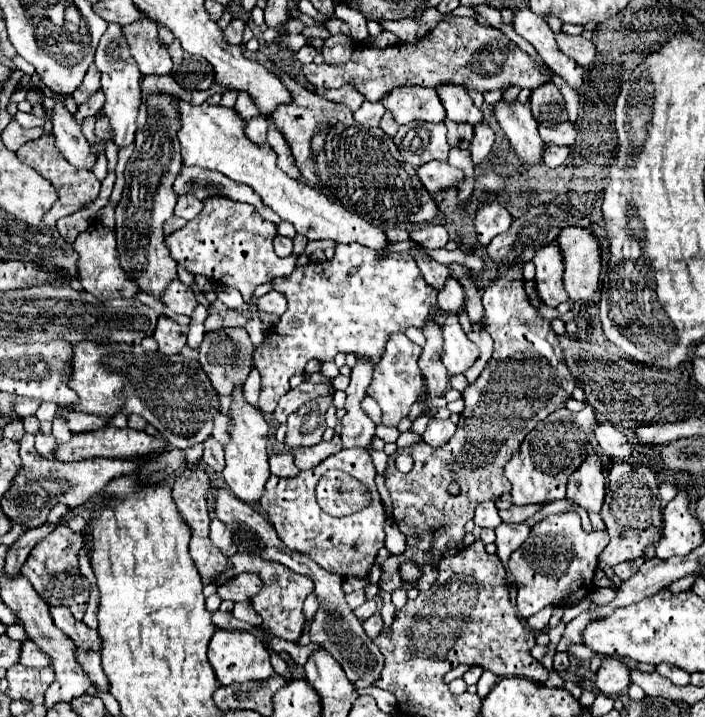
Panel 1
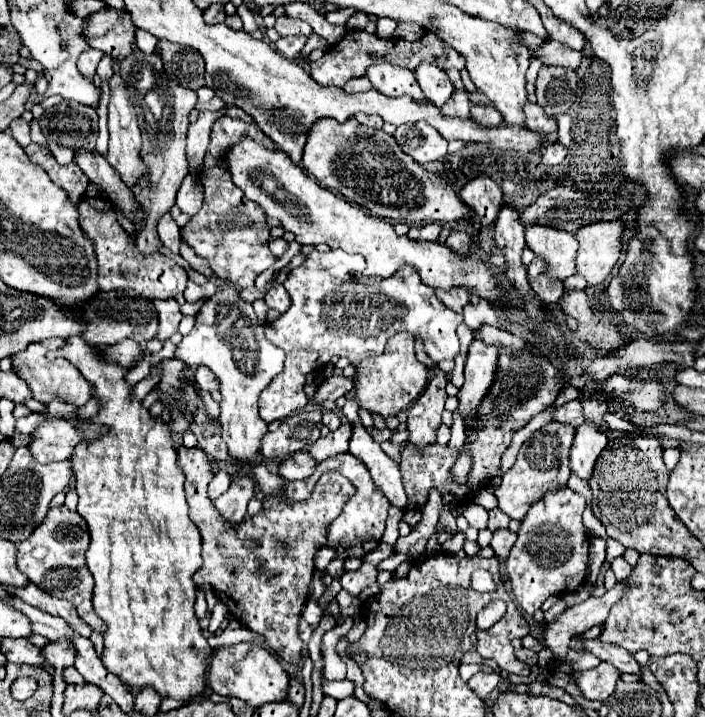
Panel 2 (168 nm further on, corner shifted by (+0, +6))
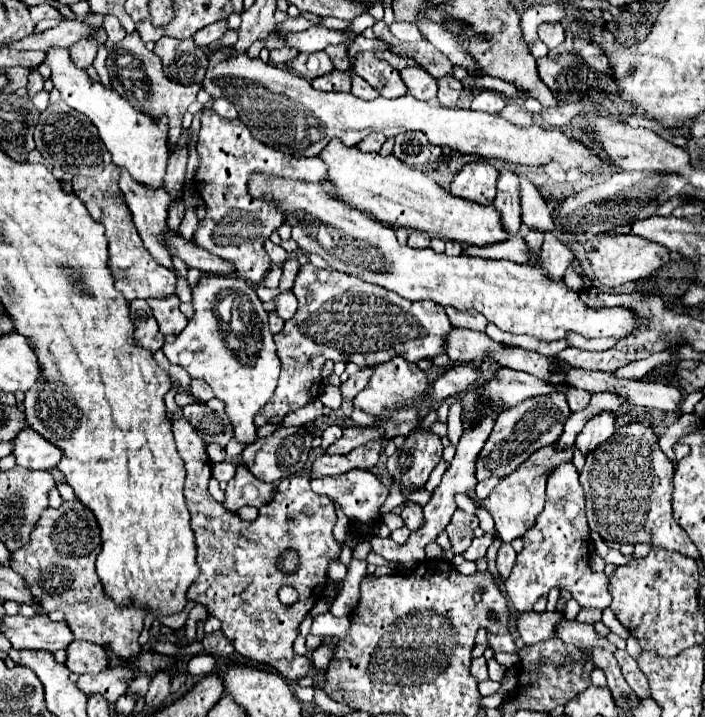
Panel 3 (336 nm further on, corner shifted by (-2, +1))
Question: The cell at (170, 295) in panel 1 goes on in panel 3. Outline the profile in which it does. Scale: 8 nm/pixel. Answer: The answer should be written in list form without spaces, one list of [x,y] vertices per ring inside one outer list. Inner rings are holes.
[[[108,164],[102,174],[94,178],[74,178],[72,188],[74,194],[86,204],[88,212],[92,214],[94,220],[104,224],[106,228],[106,238],[110,242],[110,270],[116,278],[116,290],[122,292],[126,300],[134,298],[166,298],[174,294],[176,288],[176,278],[172,270],[156,264],[152,256],[144,250],[140,236],[136,234],[136,226],[132,222],[132,214],[124,202],[122,190],[118,186],[120,180],[120,168],[114,164]]]

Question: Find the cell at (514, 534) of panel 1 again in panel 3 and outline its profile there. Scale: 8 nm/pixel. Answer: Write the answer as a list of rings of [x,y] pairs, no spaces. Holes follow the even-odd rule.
[[[502,544],[502,548],[498,550],[498,558],[496,558],[496,566],[498,566],[498,574],[502,580],[506,580],[510,576],[510,570],[516,562],[516,552],[512,548],[512,544]]]

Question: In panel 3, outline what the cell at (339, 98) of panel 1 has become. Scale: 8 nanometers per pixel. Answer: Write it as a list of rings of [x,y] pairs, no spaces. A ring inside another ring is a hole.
[[[356,74],[351,78],[351,93],[356,98],[362,98],[362,100],[374,100],[378,96],[378,92],[368,82],[362,78],[358,78]]]

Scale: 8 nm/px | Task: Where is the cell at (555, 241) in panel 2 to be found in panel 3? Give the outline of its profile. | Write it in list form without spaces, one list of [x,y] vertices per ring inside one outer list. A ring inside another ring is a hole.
[[[522,174],[520,176],[520,206],[522,206],[522,224],[530,226],[532,230],[538,232],[552,232],[556,234],[560,240],[566,240],[568,234],[556,230],[554,226],[554,218],[552,218],[552,210],[548,208],[546,200],[542,198],[542,194],[538,192],[538,188]]]

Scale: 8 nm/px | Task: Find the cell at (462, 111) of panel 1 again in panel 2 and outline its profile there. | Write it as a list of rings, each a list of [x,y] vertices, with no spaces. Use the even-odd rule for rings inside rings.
[[[422,63],[416,71],[414,71],[424,95],[436,103],[436,107],[442,107],[452,95],[454,95],[454,85],[448,79],[446,71],[430,65],[430,63]]]

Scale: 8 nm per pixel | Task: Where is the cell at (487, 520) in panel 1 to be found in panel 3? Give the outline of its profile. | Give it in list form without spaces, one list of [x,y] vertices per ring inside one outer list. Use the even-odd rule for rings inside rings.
[[[456,510],[450,524],[446,526],[446,532],[448,532],[448,538],[450,538],[450,548],[442,552],[442,560],[452,562],[452,558],[456,554],[462,554],[474,538],[476,526],[478,526],[478,518],[474,514],[466,514],[462,510]]]

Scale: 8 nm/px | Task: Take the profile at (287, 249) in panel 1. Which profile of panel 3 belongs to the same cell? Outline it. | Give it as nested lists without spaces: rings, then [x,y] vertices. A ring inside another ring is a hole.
[[[266,240],[266,242],[264,242],[264,250],[266,250],[266,254],[270,256],[272,264],[284,264],[284,262],[288,260],[288,252],[286,252],[282,246],[272,244],[270,240]]]

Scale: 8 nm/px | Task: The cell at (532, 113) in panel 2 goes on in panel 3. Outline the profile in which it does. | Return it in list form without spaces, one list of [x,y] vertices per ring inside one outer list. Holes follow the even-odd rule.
[[[506,104],[504,106],[504,110],[500,110],[500,116],[502,118],[506,118],[508,122],[512,122],[512,124],[516,124],[516,126],[530,126],[534,120],[532,120],[532,116],[522,108],[522,106],[518,106],[518,104]]]

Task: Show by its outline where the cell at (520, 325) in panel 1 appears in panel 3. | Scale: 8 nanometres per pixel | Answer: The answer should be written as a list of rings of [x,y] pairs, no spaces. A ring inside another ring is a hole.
[[[500,168],[498,170],[498,194],[494,198],[494,206],[502,212],[502,222],[504,230],[512,236],[518,234],[520,230],[520,196],[518,196],[518,176],[508,170]]]

